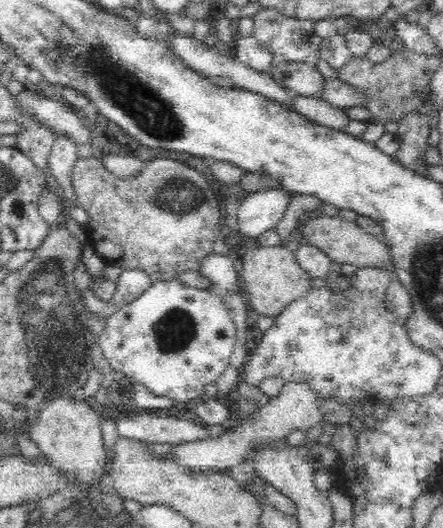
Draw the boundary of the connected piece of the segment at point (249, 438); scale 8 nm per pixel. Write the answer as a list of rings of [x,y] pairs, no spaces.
[[[292,381],[286,383],[277,396],[271,398],[261,408],[255,409],[241,426],[235,426],[217,438],[177,444],[171,451],[175,453],[175,459],[188,469],[227,472],[231,465],[250,460],[250,450],[255,445],[262,445],[269,441],[280,441],[287,438],[295,429],[301,429],[306,433],[313,426],[321,424],[323,416],[319,412],[320,400],[309,382]]]

